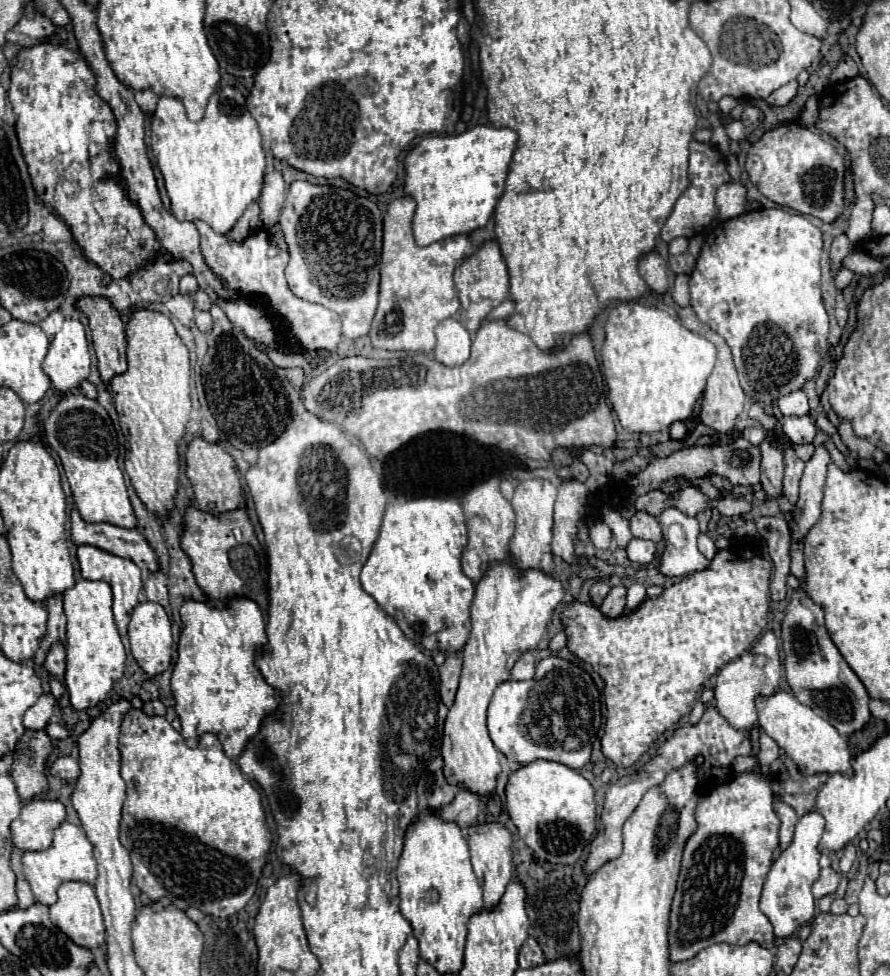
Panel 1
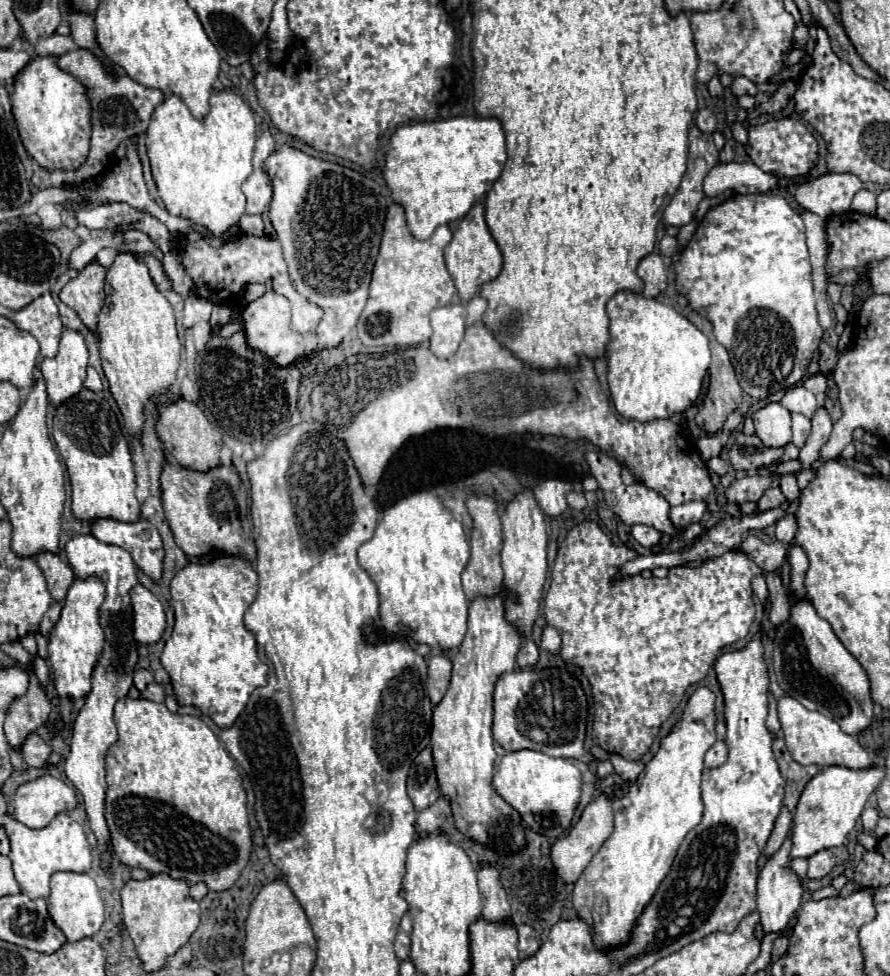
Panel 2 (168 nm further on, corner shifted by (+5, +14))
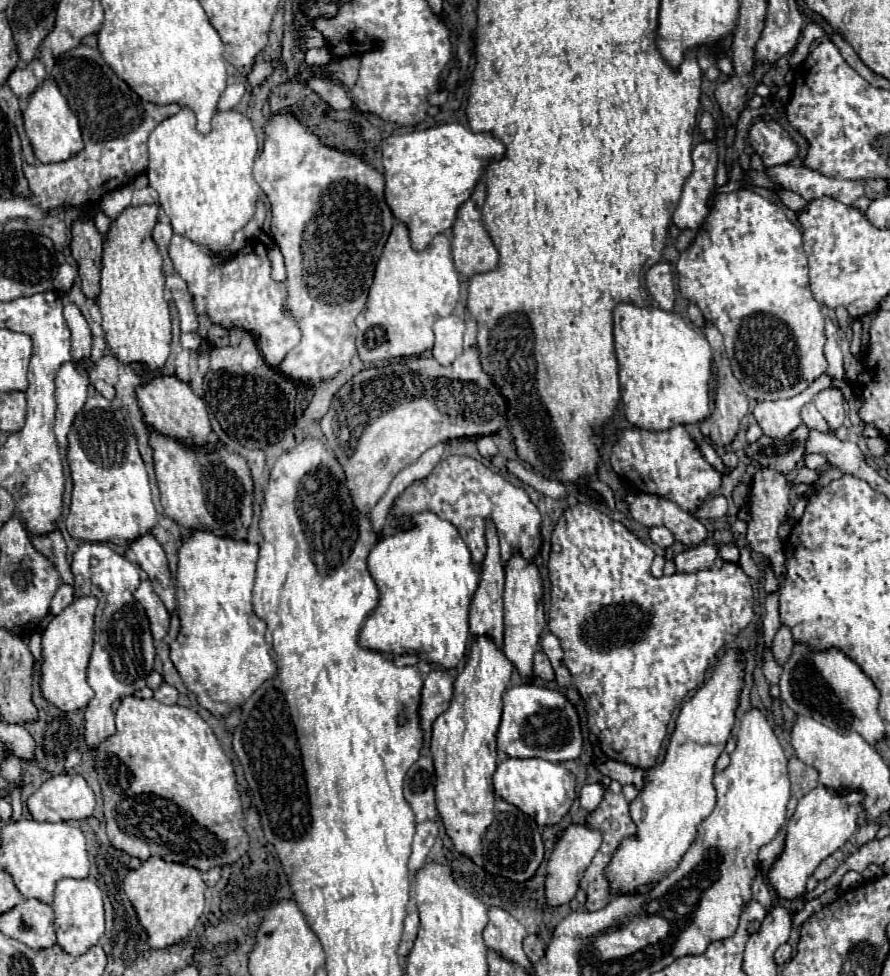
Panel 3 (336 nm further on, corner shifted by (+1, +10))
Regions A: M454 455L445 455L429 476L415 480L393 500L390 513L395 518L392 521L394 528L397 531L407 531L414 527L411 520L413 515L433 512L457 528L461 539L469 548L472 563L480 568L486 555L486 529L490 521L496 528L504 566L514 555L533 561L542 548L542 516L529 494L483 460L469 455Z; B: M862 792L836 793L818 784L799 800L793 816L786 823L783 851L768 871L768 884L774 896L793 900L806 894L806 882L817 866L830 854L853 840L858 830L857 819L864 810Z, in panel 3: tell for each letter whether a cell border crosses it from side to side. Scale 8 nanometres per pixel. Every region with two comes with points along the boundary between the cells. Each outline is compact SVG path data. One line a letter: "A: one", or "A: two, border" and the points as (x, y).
A: one
B: one

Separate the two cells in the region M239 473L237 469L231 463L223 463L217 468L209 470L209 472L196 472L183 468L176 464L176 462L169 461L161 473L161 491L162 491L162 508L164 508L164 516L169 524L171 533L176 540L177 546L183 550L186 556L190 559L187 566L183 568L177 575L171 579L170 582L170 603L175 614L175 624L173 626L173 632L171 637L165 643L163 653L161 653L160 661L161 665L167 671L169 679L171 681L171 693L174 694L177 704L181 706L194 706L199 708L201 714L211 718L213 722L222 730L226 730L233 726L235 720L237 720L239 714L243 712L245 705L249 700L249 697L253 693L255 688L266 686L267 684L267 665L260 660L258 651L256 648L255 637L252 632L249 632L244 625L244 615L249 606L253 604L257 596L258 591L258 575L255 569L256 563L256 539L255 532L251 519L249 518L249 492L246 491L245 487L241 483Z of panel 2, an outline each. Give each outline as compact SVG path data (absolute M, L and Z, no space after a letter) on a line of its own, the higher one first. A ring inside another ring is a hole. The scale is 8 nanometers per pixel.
M169 461L161 473L162 508L177 546L190 561L204 563L216 556L232 556L256 563L256 539L249 518L249 492L241 483L237 469L231 463L223 463L209 472L196 472Z
M216 556L211 561L190 561L170 582L170 603L175 614L171 637L161 653L161 665L171 681L171 693L177 704L199 708L222 730L233 726L243 712L255 688L266 686L267 665L260 660L255 637L244 625L244 615L253 604L258 591L255 564L232 556Z

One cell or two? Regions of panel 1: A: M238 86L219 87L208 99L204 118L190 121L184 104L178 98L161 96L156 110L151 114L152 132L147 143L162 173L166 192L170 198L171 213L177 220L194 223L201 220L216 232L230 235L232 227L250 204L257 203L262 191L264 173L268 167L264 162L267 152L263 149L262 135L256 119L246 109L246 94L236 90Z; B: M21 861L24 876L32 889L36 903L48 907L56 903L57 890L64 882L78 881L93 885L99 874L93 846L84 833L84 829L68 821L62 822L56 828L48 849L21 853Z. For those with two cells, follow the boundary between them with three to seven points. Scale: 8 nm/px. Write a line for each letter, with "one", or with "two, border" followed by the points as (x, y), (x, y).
A: one
B: one

